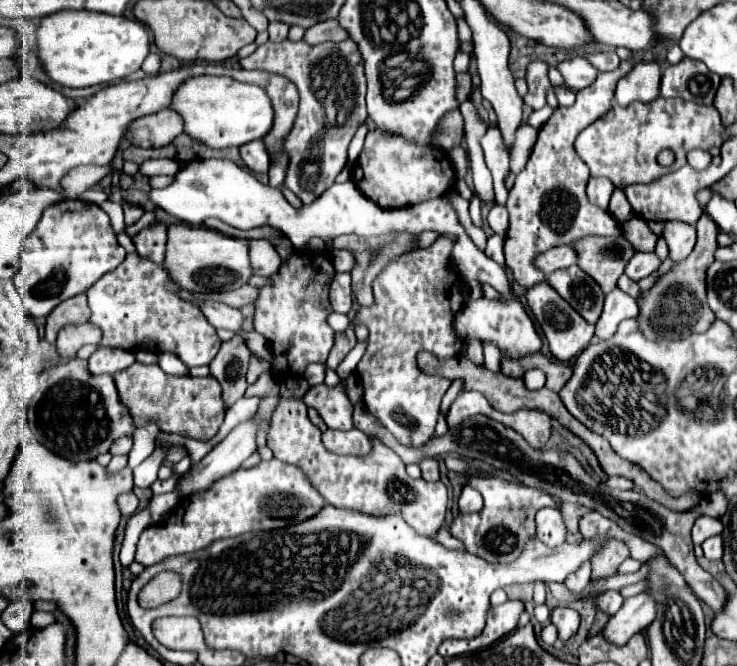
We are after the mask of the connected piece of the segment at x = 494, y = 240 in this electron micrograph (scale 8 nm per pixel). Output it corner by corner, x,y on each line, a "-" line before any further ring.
494,233
494,235
490,235
490,237
488,237
486,255
493,255
493,257
502,257
502,253
504,253
504,251
502,251
502,247
504,247
504,237
500,237
500,235
496,235
496,233

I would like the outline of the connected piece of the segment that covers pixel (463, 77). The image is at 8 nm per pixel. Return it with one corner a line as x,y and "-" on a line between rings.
469,71
456,75
456,97
460,103
464,103
472,92
472,80

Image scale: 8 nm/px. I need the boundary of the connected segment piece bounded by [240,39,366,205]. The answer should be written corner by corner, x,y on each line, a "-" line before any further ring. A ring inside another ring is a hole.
350,39
342,43
328,41
314,47
304,41
268,41
250,57
240,59
240,67
284,75
296,85
300,93
300,111
288,141
284,141
284,151
288,153
284,185
296,193
304,205
312,203
344,169
348,161
348,145
358,125
366,121
366,77
358,45

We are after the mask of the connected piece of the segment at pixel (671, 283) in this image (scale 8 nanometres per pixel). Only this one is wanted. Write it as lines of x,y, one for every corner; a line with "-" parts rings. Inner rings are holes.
702,215
696,223
696,229
698,243
694,251
684,261
674,263
670,271
660,275
656,283
650,289
644,289
638,297
640,315
636,319
640,321
640,331
644,333
644,337
650,337
650,341
676,341
690,337
694,333
704,333
716,319
716,315
712,313
712,309
708,309
706,303
704,273
708,271
708,265
712,265
714,261
714,251
718,247
718,227
708,215

